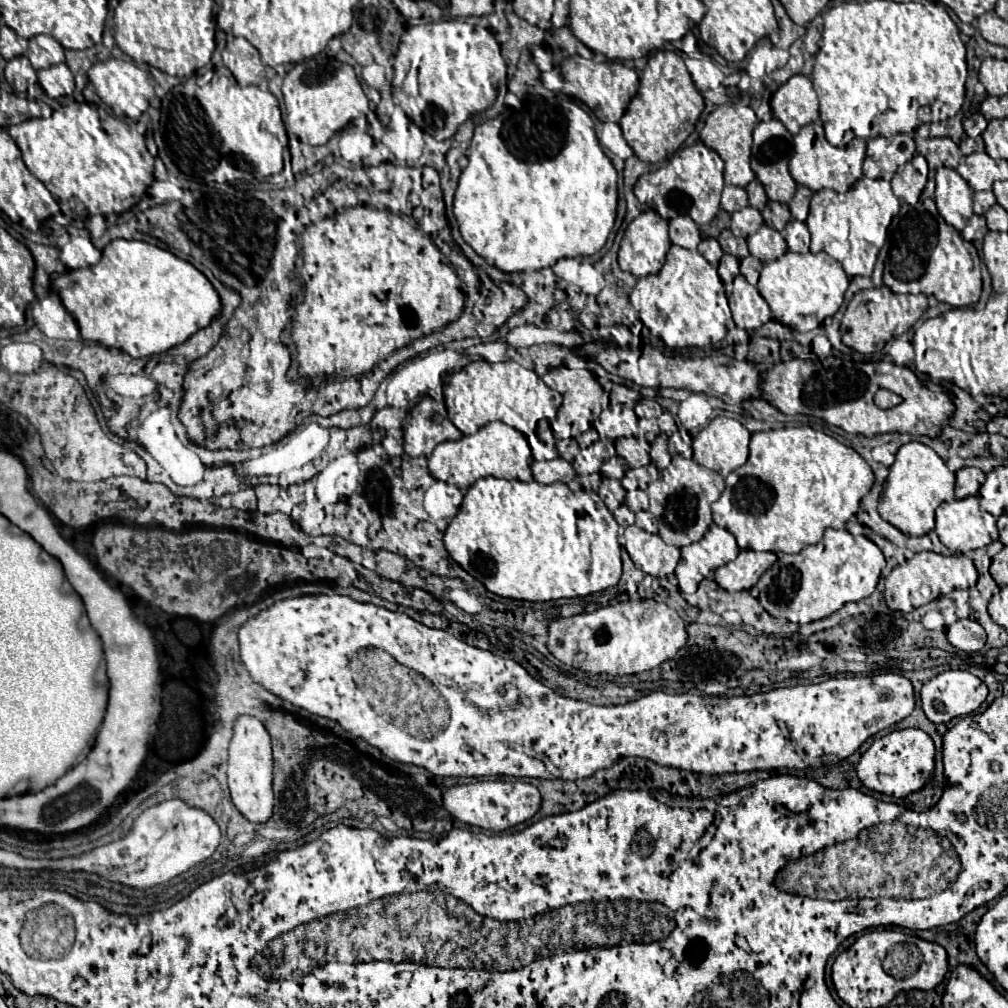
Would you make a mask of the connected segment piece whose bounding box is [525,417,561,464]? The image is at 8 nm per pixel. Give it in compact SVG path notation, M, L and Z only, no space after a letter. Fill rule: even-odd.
M545 417L540 418L536 428L534 428L534 432L525 434L534 458L532 464L534 462L546 462L546 460L561 458L556 449L556 439L549 425L548 419Z

